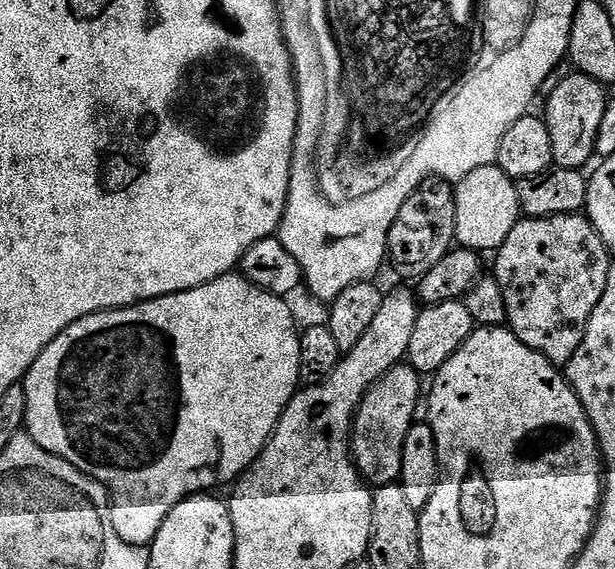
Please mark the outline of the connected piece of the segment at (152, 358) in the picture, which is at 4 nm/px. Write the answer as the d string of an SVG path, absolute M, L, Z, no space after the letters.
M232 272L192 290L138 302L135 306L120 306L118 310L102 310L69 324L69 328L65 328L61 336L53 339L45 352L37 356L21 383L23 391L27 393L26 433L50 454L65 459L82 474L87 474L106 486L111 499L111 519L113 528L117 528L117 536L121 536L121 540L125 540L130 546L150 547L161 524L165 524L165 516L169 516L169 512L173 512L173 508L181 504L181 500L214 491L214 486L219 486L222 482L231 484L243 477L271 439L285 408L291 403L291 397L300 389L301 330L300 327L295 327L295 314L287 302L290 301L286 297L265 292L253 286L242 273Z

